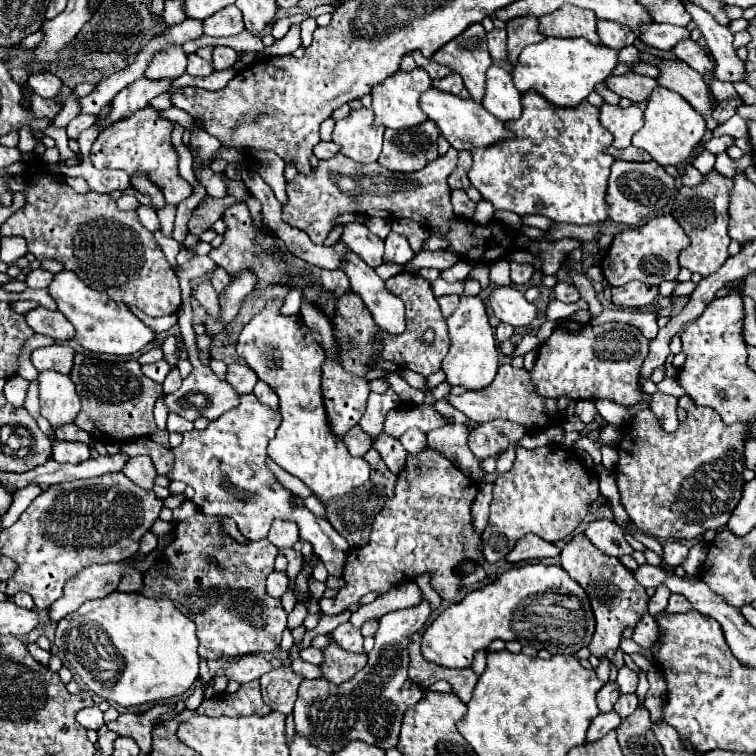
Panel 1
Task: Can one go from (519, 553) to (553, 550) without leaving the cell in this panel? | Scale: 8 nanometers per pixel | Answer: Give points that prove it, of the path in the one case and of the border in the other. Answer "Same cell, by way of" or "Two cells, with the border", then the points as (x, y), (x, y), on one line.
Same cell, by way of (536, 551)

